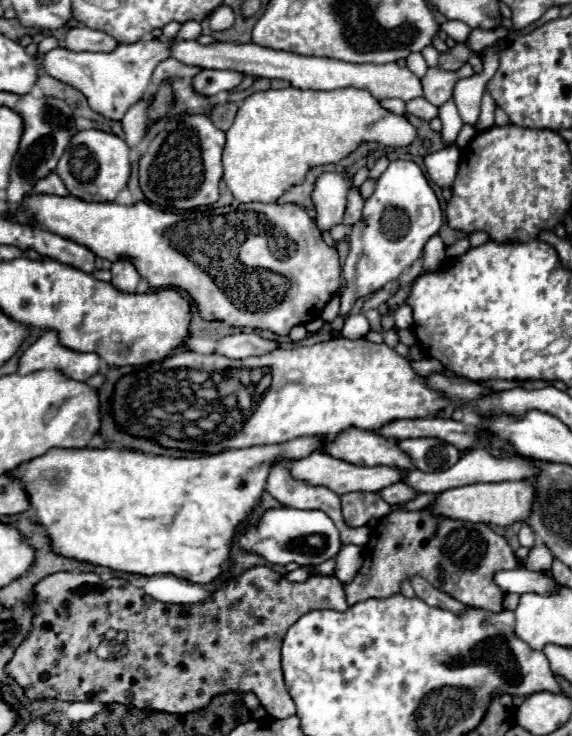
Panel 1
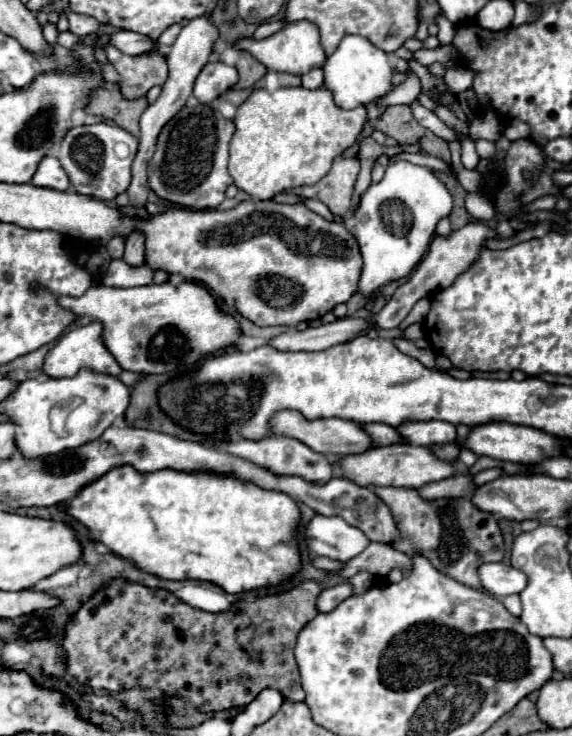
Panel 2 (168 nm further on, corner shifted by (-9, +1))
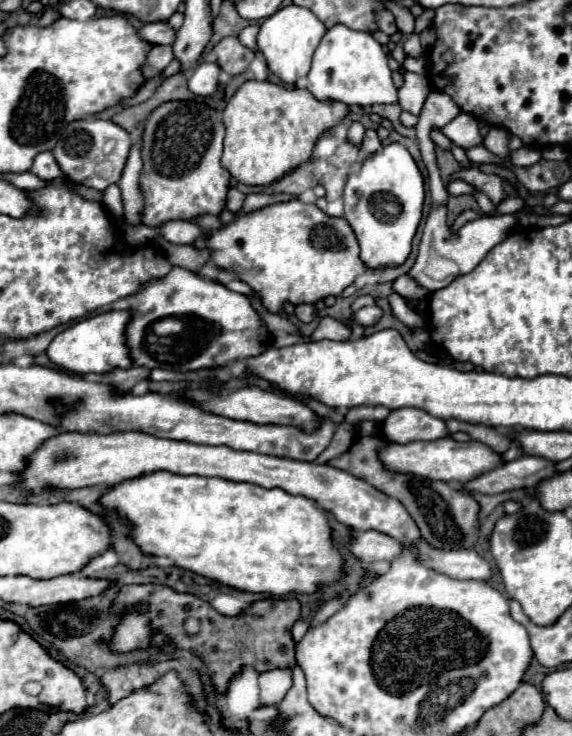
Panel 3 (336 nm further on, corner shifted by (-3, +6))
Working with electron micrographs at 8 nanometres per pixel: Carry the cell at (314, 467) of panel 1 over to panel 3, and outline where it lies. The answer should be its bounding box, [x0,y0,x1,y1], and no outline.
[379,438,503,484]

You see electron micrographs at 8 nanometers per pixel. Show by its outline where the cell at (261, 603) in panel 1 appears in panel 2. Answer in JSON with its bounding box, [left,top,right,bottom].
[61,579,323,711]

